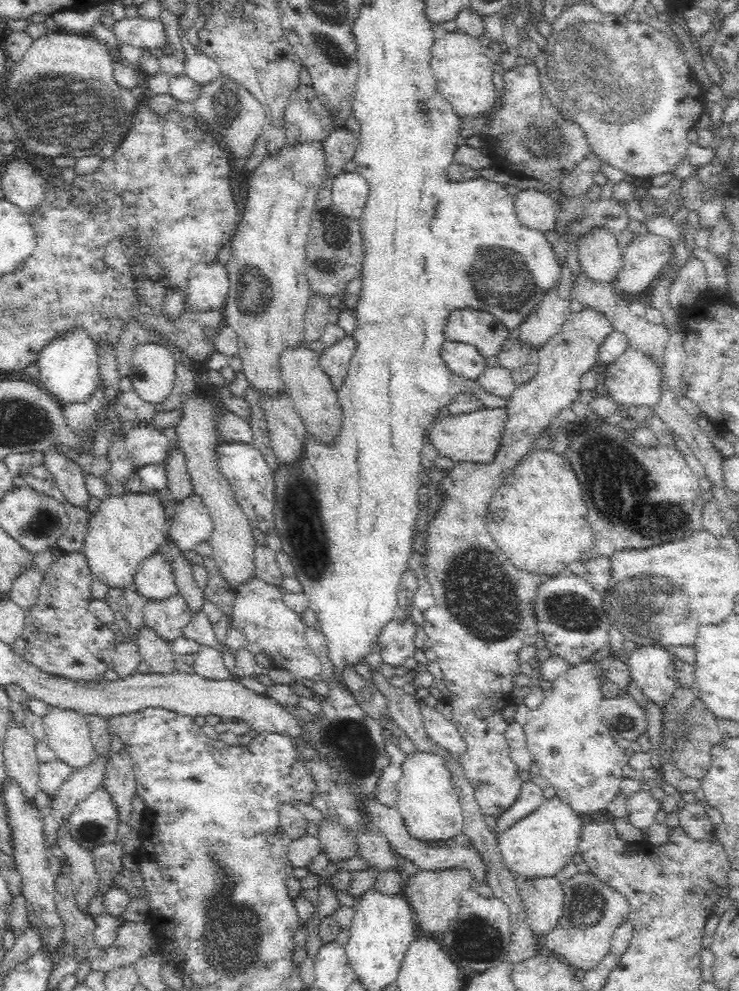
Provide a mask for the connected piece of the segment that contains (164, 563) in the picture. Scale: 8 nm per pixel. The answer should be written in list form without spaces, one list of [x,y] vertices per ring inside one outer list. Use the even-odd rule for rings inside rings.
[[[162,551],[149,556],[136,570],[133,587],[148,603],[167,600],[177,593],[172,569]]]

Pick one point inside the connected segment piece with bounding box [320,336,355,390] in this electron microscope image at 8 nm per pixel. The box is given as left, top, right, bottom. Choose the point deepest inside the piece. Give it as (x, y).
(334, 360)

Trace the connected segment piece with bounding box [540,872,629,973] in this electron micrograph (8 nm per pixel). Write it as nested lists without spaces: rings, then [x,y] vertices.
[[[577,873],[562,883],[566,893],[564,914],[551,932],[540,938],[542,949],[561,958],[577,973],[583,973],[598,965],[611,951],[612,934],[629,913],[628,901],[607,884],[596,880],[590,873]]]

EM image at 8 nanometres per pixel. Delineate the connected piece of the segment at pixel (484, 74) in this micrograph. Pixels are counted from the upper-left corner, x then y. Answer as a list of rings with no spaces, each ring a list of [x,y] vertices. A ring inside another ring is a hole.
[[[462,31],[439,33],[438,39],[430,50],[431,69],[437,80],[438,88],[448,102],[454,105],[457,116],[476,116],[486,112],[494,103],[496,90],[492,84],[491,58],[488,50],[479,43],[479,38]]]

